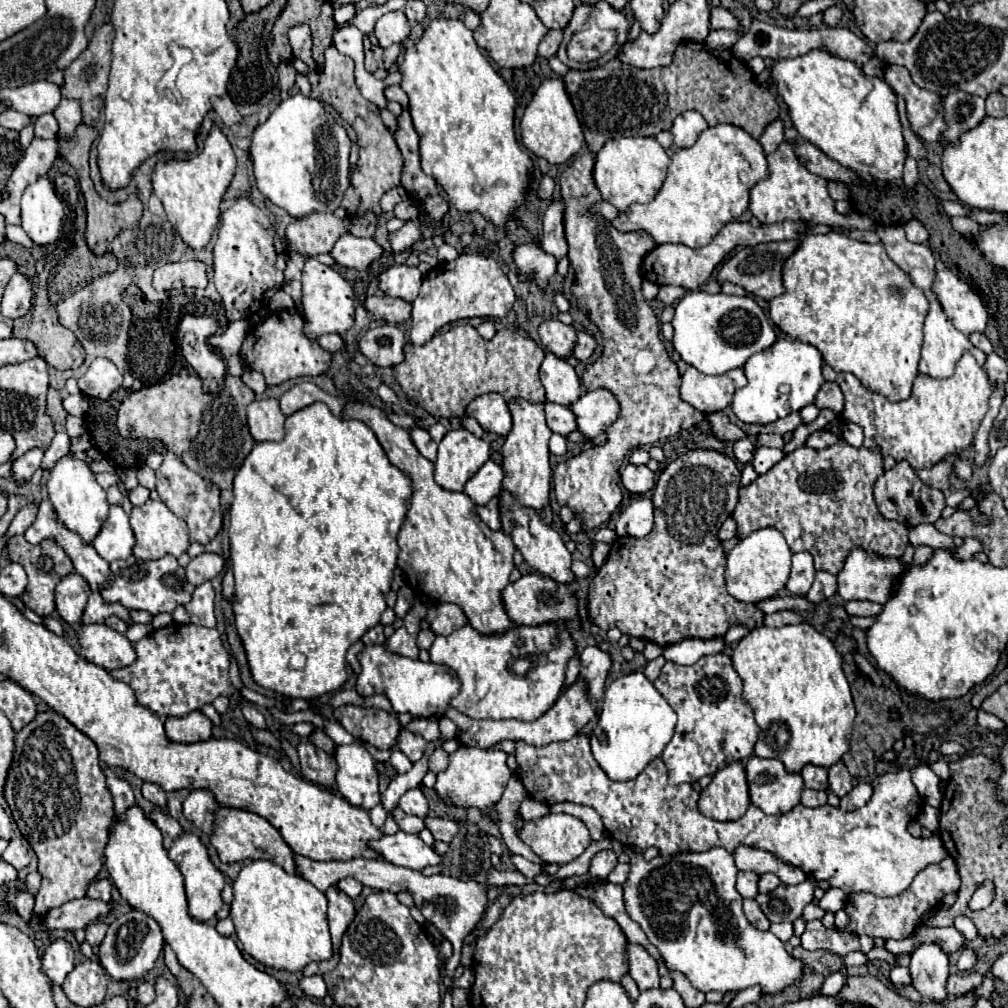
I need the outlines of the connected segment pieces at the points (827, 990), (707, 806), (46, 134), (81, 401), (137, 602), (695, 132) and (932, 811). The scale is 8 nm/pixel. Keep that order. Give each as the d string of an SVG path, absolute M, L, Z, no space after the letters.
M836 972L836 974L832 974L830 978L826 978L826 982L822 984L822 988L820 988L818 994L824 994L824 996L836 996L836 994L844 988L846 978L848 978L846 972Z
M734 762L716 772L698 800L698 810L704 816L720 822L738 820L748 806L748 784L744 776L744 766L740 762Z
M44 114L34 122L34 136L36 138L56 138L58 136L58 122L52 114Z
M64 396L62 406L72 416L84 416L88 412L88 400L86 400L86 396Z
M130 556L128 560L116 560L112 562L112 574L114 574L112 588L106 588L102 596L106 602L120 602L128 610L146 610L150 614L160 612L172 614L174 608L186 604L194 592L194 586L188 584L184 568L178 564L174 556L164 556L158 560L140 560L136 556Z
M690 110L690 112L680 114L680 116L674 120L670 132L674 134L674 144L676 144L678 148L688 148L688 146L692 146L692 144L698 140L698 136L700 136L706 128L708 128L708 124L706 124L706 120L702 118L702 114Z
M926 804L926 806L922 808L920 816L918 816L918 822L920 822L924 828L928 828L932 834L936 834L936 832L938 832L938 814L940 814L938 808L932 808L932 806Z

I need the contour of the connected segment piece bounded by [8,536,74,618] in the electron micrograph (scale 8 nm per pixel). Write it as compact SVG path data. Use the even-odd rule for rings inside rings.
M12 536L8 540L8 558L10 562L18 562L26 574L28 574L28 586L26 592L22 594L22 602L26 604L26 608L30 608L32 612L36 612L38 616L48 616L56 606L54 606L54 588L56 584L74 572L74 566L70 562L70 558L66 556L66 552L56 544L56 540L42 540L40 544L30 544L24 540L24 536Z

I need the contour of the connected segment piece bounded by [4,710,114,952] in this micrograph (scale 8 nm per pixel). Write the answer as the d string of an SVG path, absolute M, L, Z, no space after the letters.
M54 710L38 712L28 726L16 732L16 752L8 772L4 798L22 836L38 856L42 886L36 894L30 926L36 932L34 944L40 952L40 948L48 944L48 930L40 924L40 916L48 912L48 908L84 898L88 886L98 878L102 868L114 802L100 768L96 744L62 714Z

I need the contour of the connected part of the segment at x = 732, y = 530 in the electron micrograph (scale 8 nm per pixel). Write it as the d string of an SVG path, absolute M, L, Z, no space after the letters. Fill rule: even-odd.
M728 518L728 520L720 526L720 530L718 530L718 538L724 542L724 540L734 538L734 536L736 536L736 522L734 522L732 518Z

